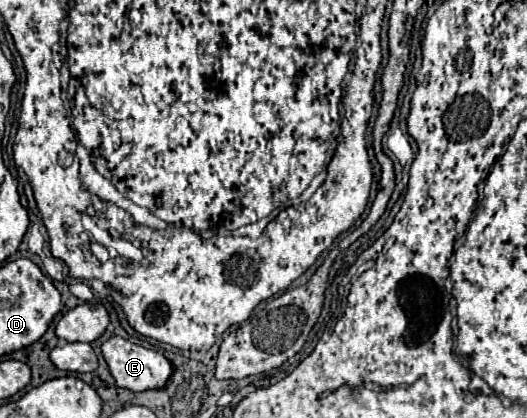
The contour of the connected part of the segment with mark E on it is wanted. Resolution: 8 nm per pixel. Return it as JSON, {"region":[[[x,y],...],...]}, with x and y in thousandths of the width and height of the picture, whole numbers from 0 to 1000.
{"region":[[[209,806],[194,825],[194,844],[197,844],[197,859],[201,859],[205,878],[209,878],[213,902],[220,907],[220,921],[235,926],[235,931],[247,931],[247,935],[304,931],[304,926],[315,921],[315,911],[326,897],[326,873],[307,844],[277,835],[277,830],[266,830],[266,825],[254,825],[247,816],[231,811],[231,806]]]}

